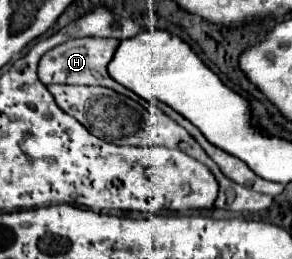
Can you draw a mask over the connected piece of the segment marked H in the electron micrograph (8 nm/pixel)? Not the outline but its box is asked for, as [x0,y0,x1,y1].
[39,38,121,88]

